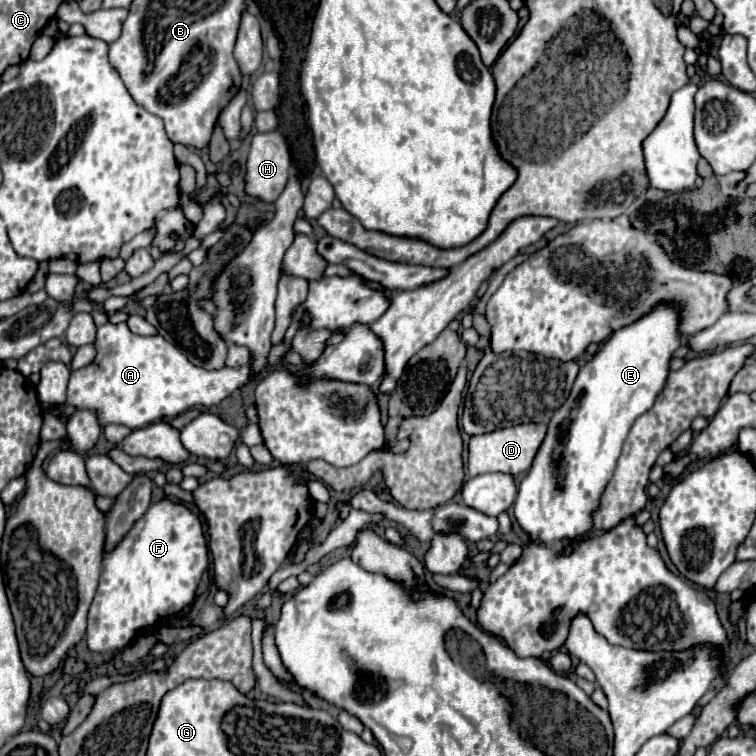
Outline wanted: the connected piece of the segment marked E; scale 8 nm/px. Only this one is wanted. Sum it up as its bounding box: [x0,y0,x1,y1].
[514,303,678,543]

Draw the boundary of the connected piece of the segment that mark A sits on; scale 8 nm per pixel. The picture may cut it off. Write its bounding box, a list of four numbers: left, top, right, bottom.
[68,323,254,429]

